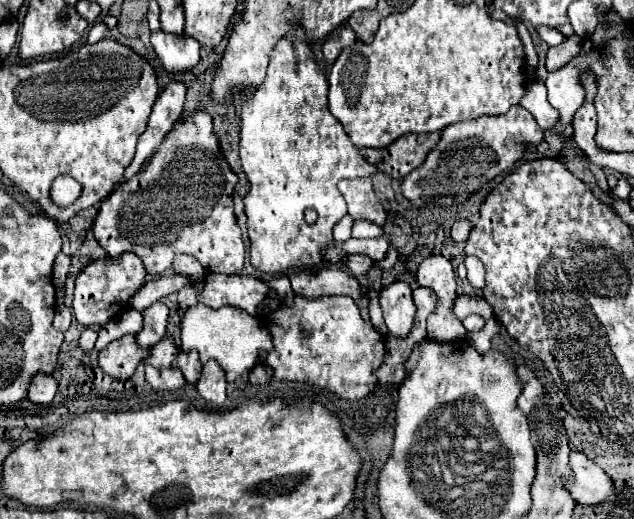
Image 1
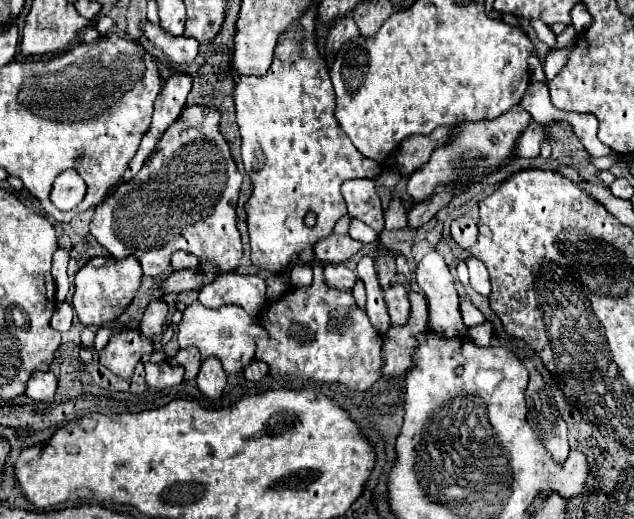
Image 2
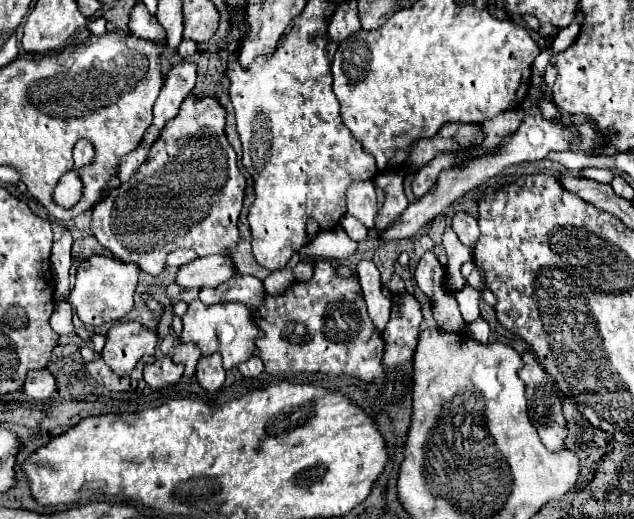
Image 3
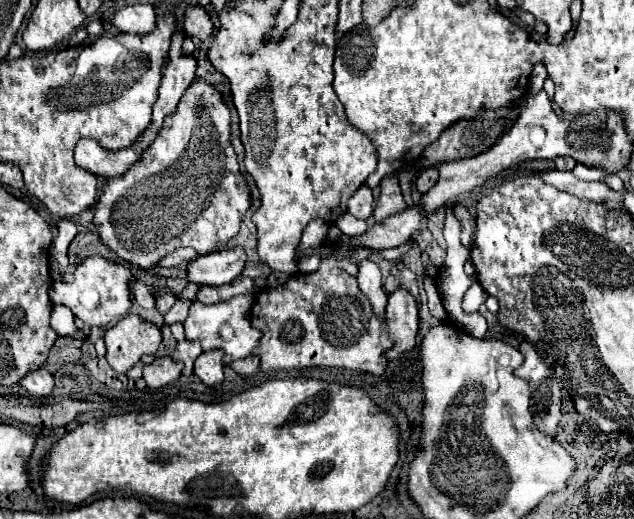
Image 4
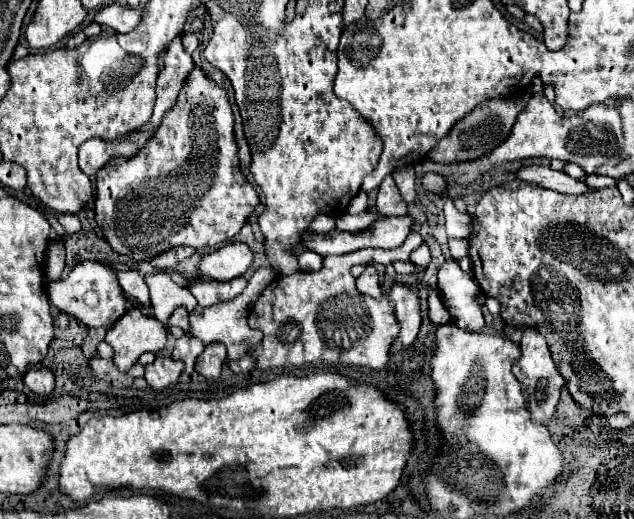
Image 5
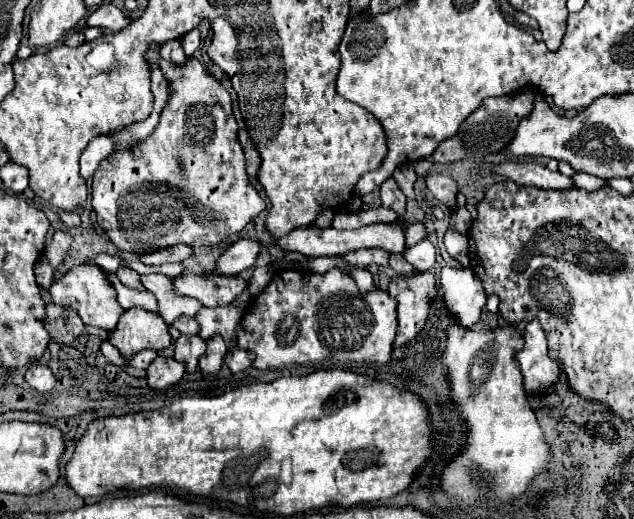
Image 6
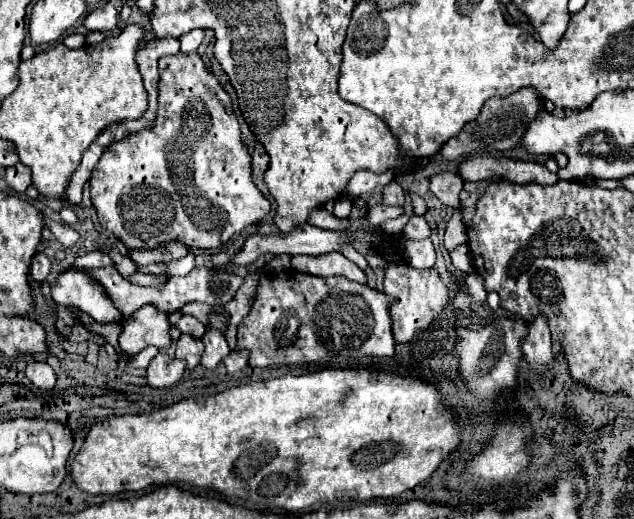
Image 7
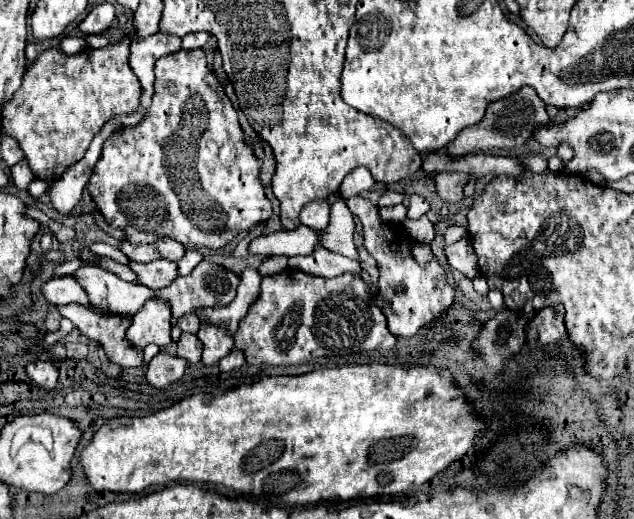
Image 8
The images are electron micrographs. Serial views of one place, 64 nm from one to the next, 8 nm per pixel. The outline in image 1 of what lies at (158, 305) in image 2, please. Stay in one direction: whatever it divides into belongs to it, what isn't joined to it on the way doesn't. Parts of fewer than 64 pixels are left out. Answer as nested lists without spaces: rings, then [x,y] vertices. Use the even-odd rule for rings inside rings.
[[[156,302],[148,306],[142,312],[142,316],[144,316],[144,328],[136,334],[136,342],[140,348],[150,348],[166,334],[168,306],[164,302]]]

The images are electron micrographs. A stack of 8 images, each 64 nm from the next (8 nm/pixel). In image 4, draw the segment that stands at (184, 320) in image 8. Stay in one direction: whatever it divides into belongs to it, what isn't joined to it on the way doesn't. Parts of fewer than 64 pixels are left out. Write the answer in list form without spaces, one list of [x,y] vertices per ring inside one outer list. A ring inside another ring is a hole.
[[[178,300],[164,316],[166,324],[174,324],[174,322],[184,322],[184,318],[188,316],[188,308],[190,308],[190,300]]]

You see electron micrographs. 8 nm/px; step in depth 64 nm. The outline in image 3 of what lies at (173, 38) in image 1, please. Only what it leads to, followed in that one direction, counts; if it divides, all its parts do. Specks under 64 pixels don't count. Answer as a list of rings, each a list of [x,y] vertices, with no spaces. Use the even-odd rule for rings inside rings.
[[[136,4],[130,12],[130,32],[138,38],[146,38],[152,42],[166,44],[166,30],[158,24],[154,16],[148,14],[144,4]],[[184,38],[184,40],[180,42],[180,46],[178,46],[178,50],[176,50],[176,52],[178,52],[178,56],[180,56],[180,58],[188,60],[188,58],[192,58],[192,56],[196,54],[196,50],[198,50],[198,48],[196,48],[196,42],[194,42],[194,40],[186,40],[186,38]]]

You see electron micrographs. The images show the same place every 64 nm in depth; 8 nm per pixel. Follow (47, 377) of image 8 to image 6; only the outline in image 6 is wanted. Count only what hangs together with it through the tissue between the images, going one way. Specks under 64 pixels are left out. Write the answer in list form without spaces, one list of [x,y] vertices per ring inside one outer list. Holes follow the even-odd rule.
[[[32,364],[28,370],[26,370],[26,382],[36,388],[38,392],[50,392],[56,384],[56,378],[52,374],[52,370],[48,366],[42,366],[42,364]]]

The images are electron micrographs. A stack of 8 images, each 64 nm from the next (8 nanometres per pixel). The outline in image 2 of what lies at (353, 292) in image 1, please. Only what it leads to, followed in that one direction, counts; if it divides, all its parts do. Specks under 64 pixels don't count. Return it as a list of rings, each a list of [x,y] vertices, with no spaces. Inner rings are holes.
[[[294,266],[290,272],[292,272],[292,286],[296,286],[296,288],[312,286],[312,268],[310,266]],[[324,266],[324,282],[328,288],[340,288],[342,292],[352,292],[354,284],[356,284],[356,274],[352,270],[348,270],[346,266]]]

